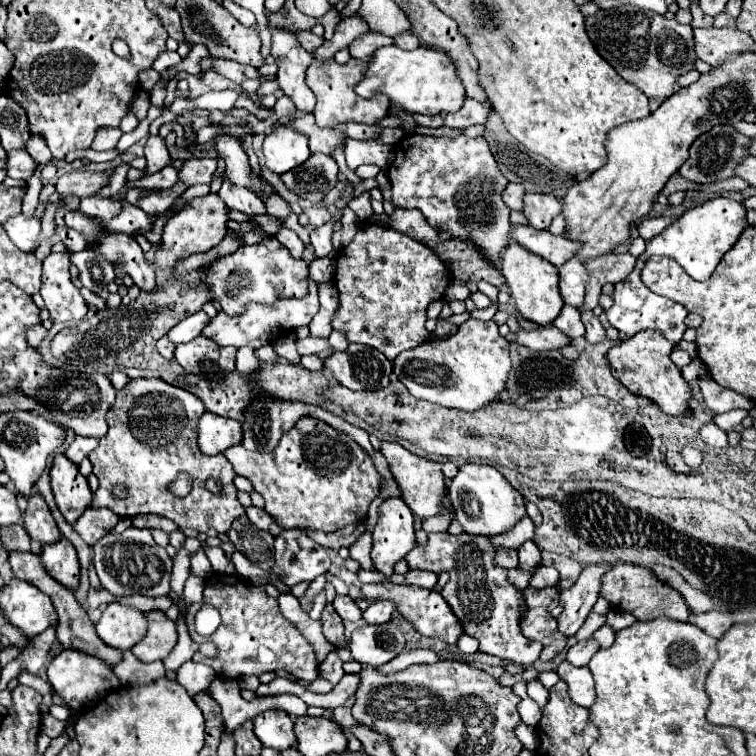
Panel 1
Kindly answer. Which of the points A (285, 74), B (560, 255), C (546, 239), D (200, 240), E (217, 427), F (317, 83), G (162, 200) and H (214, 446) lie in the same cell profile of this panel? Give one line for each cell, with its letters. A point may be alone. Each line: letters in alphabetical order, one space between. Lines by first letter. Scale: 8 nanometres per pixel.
A
B C
D
E H
F
G

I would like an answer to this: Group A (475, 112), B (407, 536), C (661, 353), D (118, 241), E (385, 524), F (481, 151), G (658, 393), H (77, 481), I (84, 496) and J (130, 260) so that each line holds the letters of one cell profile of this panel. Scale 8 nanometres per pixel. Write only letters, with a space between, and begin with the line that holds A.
A
B E
C G
D J
F
H I

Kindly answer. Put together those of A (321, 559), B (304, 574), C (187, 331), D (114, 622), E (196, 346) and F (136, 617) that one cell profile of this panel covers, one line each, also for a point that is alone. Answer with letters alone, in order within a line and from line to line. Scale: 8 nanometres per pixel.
A B
C
D F
E

